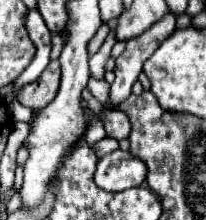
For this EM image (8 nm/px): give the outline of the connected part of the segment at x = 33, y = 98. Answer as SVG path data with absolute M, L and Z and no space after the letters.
M51 61L37 81L25 85L25 87L19 91L17 101L19 101L21 105L29 107L29 109L35 109L35 111L47 107L47 105L55 99L55 95L57 95L59 77L61 77L59 61Z

